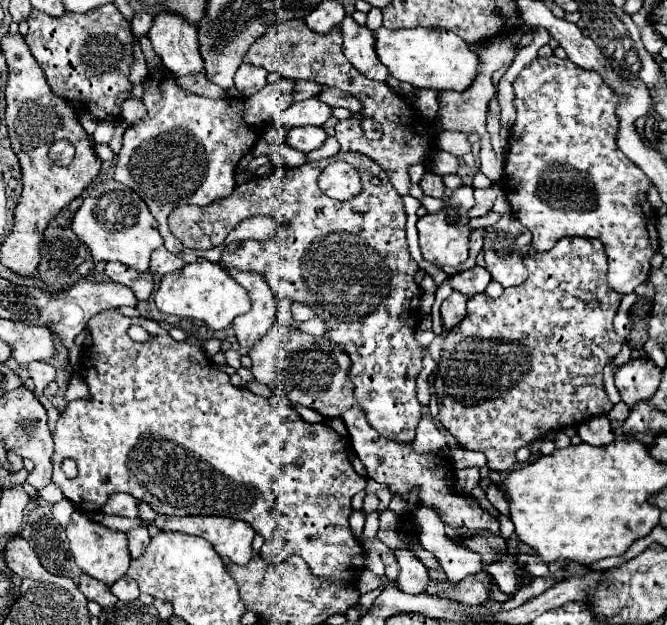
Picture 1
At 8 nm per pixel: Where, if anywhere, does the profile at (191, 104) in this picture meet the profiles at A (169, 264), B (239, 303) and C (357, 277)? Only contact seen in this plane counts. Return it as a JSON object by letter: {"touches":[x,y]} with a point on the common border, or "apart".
{"A":{"touches":[174,254]},"B":{"touches":[203,258]},"C":{"touches":[227,233]}}

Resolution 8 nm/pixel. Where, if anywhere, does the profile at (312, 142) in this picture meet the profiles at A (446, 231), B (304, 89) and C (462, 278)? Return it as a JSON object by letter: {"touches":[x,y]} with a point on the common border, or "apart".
{"A":"apart","B":"apart","C":"apart"}

